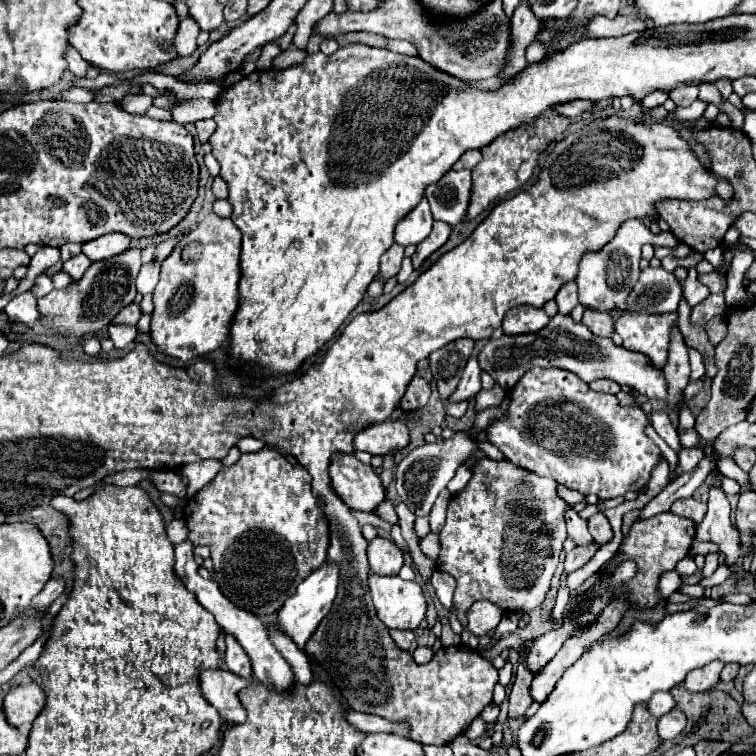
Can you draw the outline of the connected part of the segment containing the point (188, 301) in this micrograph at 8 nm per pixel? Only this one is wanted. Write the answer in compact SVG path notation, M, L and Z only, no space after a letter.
M214 213L182 237L160 265L160 281L152 293L154 313L150 337L160 353L188 361L218 349L228 339L228 327L238 305L242 235L230 219Z

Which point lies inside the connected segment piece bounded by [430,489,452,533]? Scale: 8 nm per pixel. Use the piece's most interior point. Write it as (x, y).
(438, 514)

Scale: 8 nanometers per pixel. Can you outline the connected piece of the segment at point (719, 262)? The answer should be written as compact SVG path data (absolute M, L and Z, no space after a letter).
M720 247L716 249L711 249L704 253L704 258L709 261L714 268L723 268L727 273L730 263L726 262L723 257L723 251Z

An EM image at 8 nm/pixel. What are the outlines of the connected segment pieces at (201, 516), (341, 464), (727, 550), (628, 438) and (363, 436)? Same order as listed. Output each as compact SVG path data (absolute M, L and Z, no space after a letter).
M264 447L256 453L242 455L236 465L224 467L184 505L184 521L190 531L188 539L192 545L210 547L216 583L236 607L258 617L276 613L284 605L284 599L288 599L288 595L292 595L292 591L326 561L328 523L310 483L312 477L304 467L292 465L280 451Z
M334 455L332 465L330 465L330 479L340 499L354 511L372 513L384 501L384 487L380 483L380 477L374 473L370 465L360 463L354 455Z
M720 487L710 489L708 499L708 513L698 523L696 531L698 541L712 541L718 545L718 553L722 553L724 563L734 567L742 555L740 549L740 533L730 523L730 503Z
M540 367L530 369L530 371L518 381L518 385L512 389L510 395L512 395L512 401L510 401L510 407L508 407L508 419L496 421L496 423L488 429L488 441L490 441L492 445L496 445L496 447L504 453L504 457L506 457L508 461L512 461L514 465L520 465L522 469L528 469L528 471L532 471L532 473L536 473L536 475L552 477L556 483L562 483L562 485L566 485L568 489L580 491L580 493L584 493L584 495L594 493L594 495L598 495L598 499L612 499L612 497L620 497L620 495L624 495L624 493L628 493L628 491L640 491L640 489L644 489L644 485L648 483L648 479L650 479L654 467L656 467L656 465L660 463L660 459L662 459L662 457L660 457L660 449L656 447L656 443L644 433L644 429L646 429L646 425L648 425L648 417L646 417L646 413L644 413L638 405L620 405L618 399L616 399L616 395L592 391L578 375L572 375L570 371L564 371L564 369L540 369Z
M384 421L360 431L354 439L356 451L370 455L394 455L408 445L408 427L402 421Z

